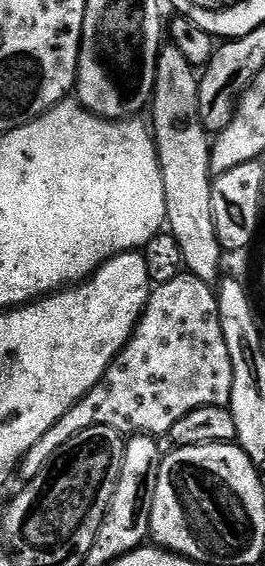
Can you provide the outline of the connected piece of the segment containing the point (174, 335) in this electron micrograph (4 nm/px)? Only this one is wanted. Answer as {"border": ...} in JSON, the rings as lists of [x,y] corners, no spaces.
{"border":[[[182,272],[179,277],[172,279],[169,283],[163,285],[154,285],[150,291],[150,298],[146,304],[146,310],[142,313],[142,318],[138,320],[138,326],[134,328],[134,334],[130,336],[128,344],[122,348],[120,355],[108,367],[108,371],[100,379],[100,383],[96,383],[96,387],[92,387],[92,391],[88,391],[88,395],[84,395],[74,406],[72,406],[65,415],[60,419],[56,419],[56,423],[52,423],[52,427],[48,427],[48,431],[36,443],[32,443],[32,451],[28,451],[22,456],[22,463],[16,470],[16,477],[19,482],[25,483],[36,479],[36,475],[40,475],[40,471],[44,467],[44,463],[48,463],[48,459],[52,459],[52,455],[56,455],[56,451],[60,451],[60,447],[64,447],[64,443],[68,443],[68,439],[73,439],[80,431],[88,431],[88,427],[112,427],[117,433],[123,435],[145,435],[157,439],[160,436],[170,434],[172,427],[176,427],[176,422],[184,419],[184,415],[188,415],[188,411],[196,411],[200,407],[227,407],[230,404],[230,396],[232,395],[232,355],[228,355],[228,343],[224,343],[224,327],[220,327],[220,311],[218,310],[218,295],[212,288],[211,282],[196,279],[188,272]]]}

